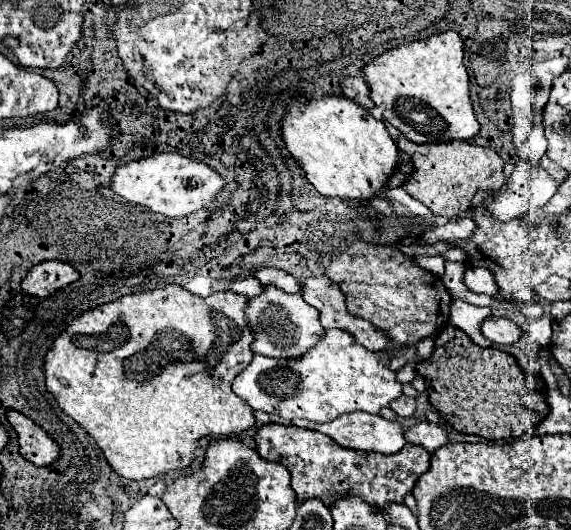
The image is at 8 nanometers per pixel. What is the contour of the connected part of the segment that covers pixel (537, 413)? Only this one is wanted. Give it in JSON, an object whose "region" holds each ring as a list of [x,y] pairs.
{"region":[[[457,327],[437,335],[431,359],[419,363],[417,371],[427,379],[431,405],[459,433],[473,433],[487,441],[517,439],[533,431],[549,413],[541,377],[531,381],[513,355],[475,345]]]}

